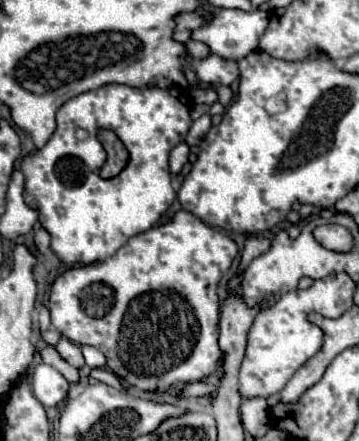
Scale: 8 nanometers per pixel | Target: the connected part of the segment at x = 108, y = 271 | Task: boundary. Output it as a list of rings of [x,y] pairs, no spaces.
[[[180,209],[174,213],[174,217],[170,217],[166,223],[154,225],[144,233],[138,233],[134,237],[130,237],[126,241],[126,245],[122,245],[112,257],[108,257],[104,263],[100,265],[88,265],[88,267],[72,267],[66,273],[62,273],[52,289],[50,289],[50,297],[48,297],[48,307],[50,307],[50,315],[52,315],[52,327],[64,335],[68,341],[76,343],[76,345],[92,345],[96,349],[100,349],[106,359],[108,359],[108,367],[122,379],[122,383],[132,385],[134,389],[140,391],[170,391],[172,385],[176,385],[178,381],[184,383],[192,383],[192,381],[200,381],[206,379],[210,375],[216,373],[216,369],[220,367],[220,361],[224,357],[222,349],[218,347],[218,281],[226,275],[226,271],[232,267],[232,261],[238,253],[238,245],[230,235],[222,235],[222,231],[208,227],[206,223],[202,223],[198,217],[194,217],[192,213]]]

